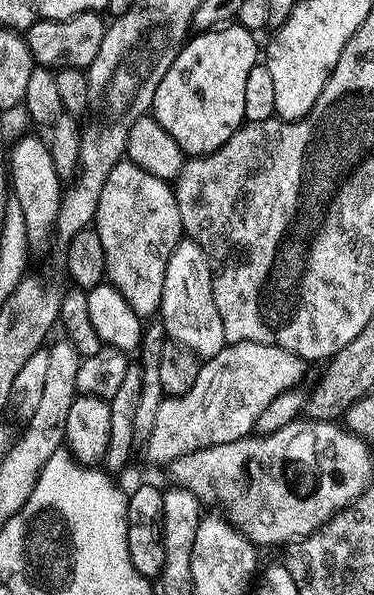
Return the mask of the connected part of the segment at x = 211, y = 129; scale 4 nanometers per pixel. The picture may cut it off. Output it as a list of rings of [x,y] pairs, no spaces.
[[[225,25],[210,31],[193,34],[184,48],[174,57],[174,65],[166,69],[166,77],[158,81],[158,89],[154,93],[151,115],[178,141],[185,156],[195,157],[214,153],[239,127],[244,126],[246,120],[246,77],[250,69],[258,62],[262,55],[262,47],[256,44],[257,36],[253,32],[239,25]]]

